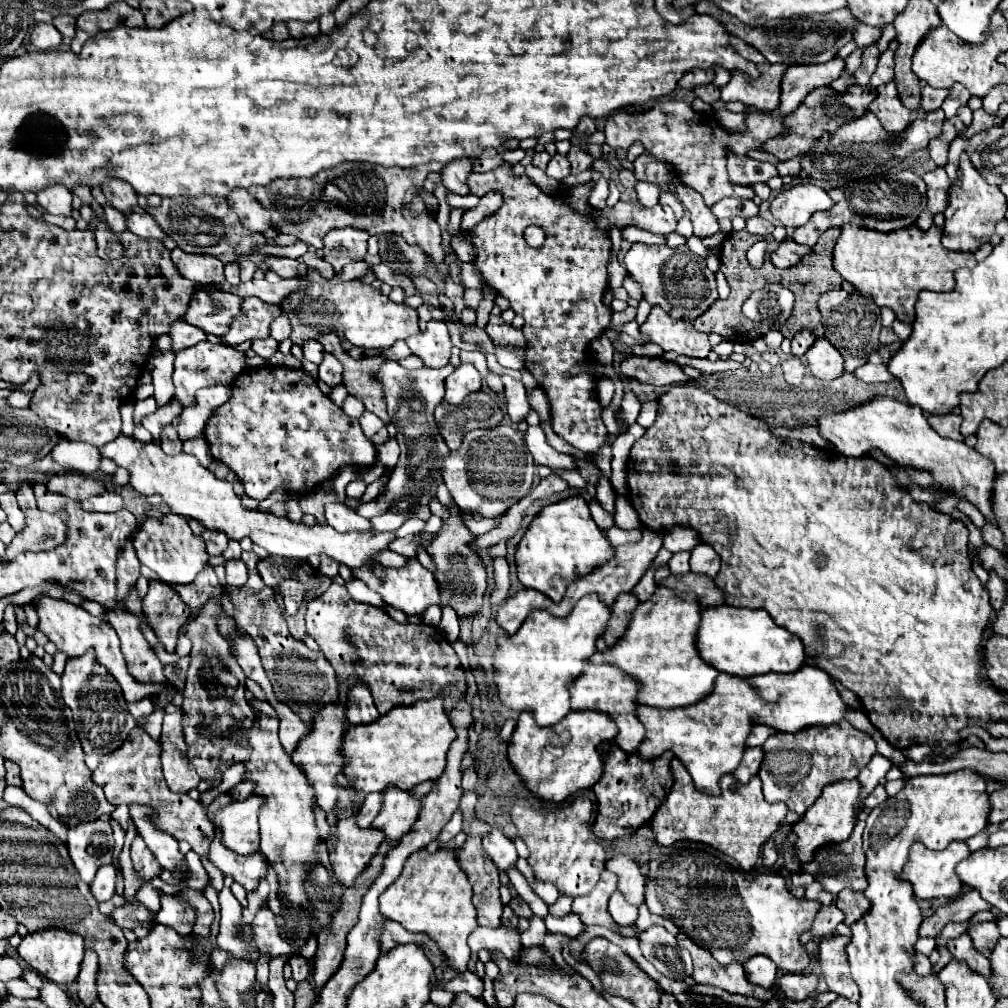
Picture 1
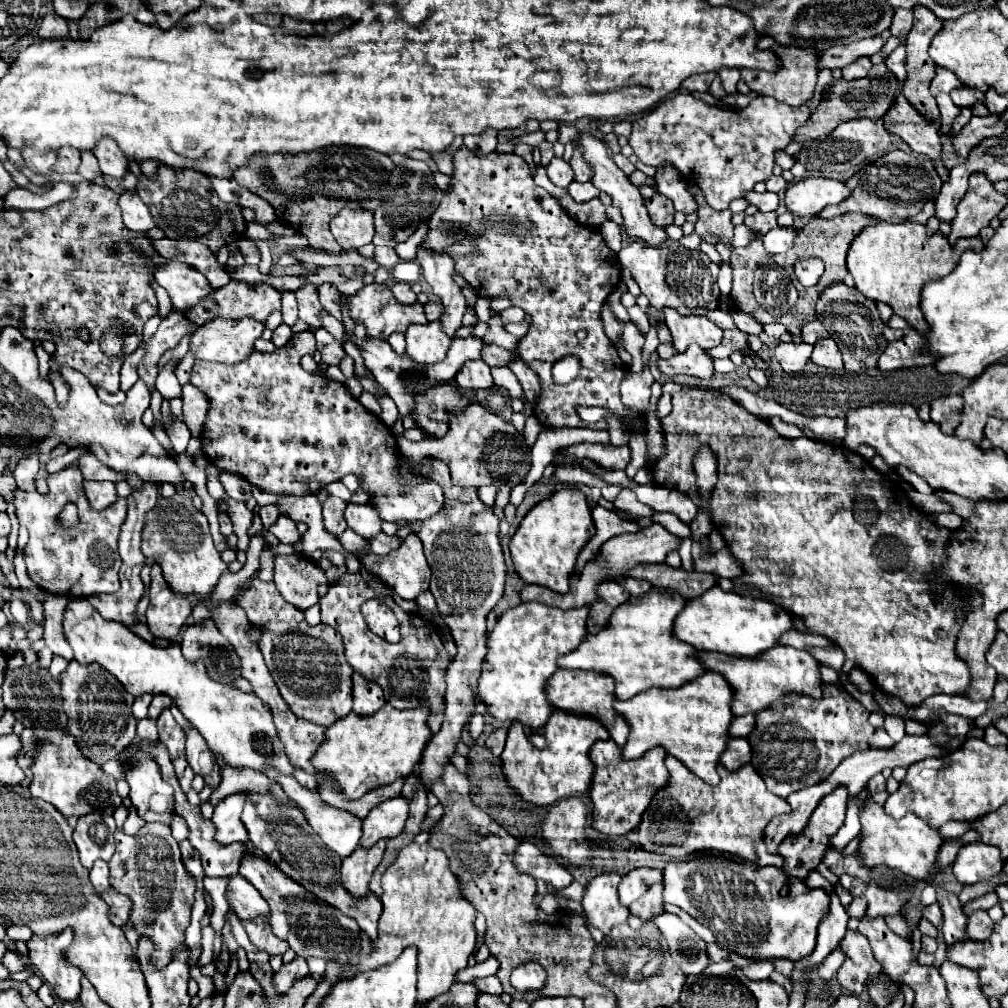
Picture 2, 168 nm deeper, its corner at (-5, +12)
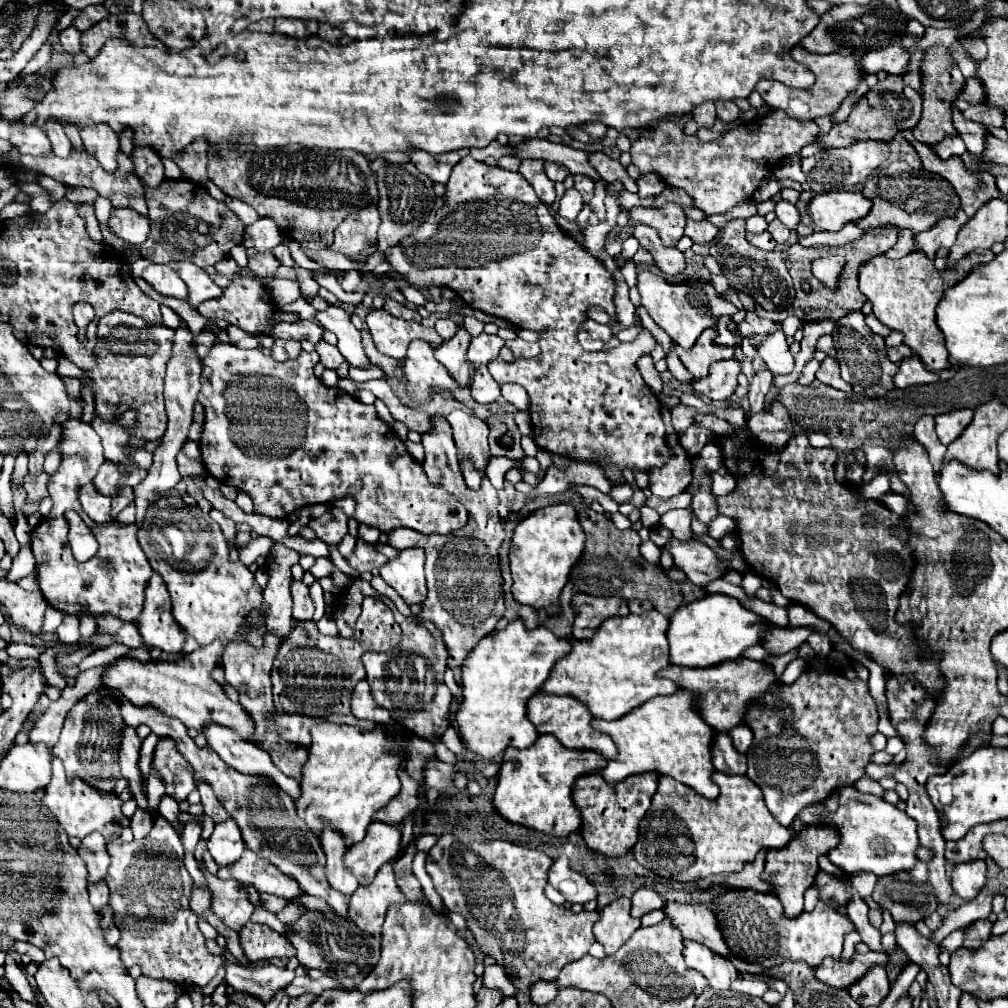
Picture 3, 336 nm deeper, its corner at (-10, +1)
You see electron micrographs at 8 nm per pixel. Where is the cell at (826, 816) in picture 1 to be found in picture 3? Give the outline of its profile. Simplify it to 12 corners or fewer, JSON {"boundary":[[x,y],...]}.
{"boundary":[[834,825],[804,829],[766,855],[764,879],[786,915],[798,917],[818,857],[840,833]]}

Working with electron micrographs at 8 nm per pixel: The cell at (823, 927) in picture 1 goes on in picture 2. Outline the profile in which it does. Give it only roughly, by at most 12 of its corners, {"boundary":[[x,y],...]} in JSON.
{"boundary":[[865,896],[853,898],[847,914],[865,916]]}

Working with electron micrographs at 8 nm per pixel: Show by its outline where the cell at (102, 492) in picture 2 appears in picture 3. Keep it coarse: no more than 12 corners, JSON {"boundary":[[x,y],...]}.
{"boundary":[[92,483],[80,487],[80,503],[92,521],[110,521],[112,499]]}

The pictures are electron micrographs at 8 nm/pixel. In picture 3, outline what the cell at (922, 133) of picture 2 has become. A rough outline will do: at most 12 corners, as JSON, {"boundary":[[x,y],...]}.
{"boundary":[[900,131],[922,167],[944,177],[972,217],[982,203],[1000,197],[990,173],[970,173],[960,157],[942,159],[932,145]]}

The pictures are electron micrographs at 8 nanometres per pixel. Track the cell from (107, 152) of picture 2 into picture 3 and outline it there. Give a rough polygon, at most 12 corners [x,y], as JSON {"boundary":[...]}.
{"boundary":[[104,123],[80,135],[88,155],[106,171],[118,169],[120,143]]}

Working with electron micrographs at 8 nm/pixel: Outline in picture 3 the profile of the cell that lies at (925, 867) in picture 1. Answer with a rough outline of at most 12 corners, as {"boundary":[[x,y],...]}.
{"boundary":[[842,787],[840,807],[802,809],[836,825],[830,859],[848,875],[910,871],[916,823],[882,797]]}

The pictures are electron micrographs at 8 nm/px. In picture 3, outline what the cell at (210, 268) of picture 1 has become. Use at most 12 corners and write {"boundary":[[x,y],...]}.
{"boundary":[[190,261],[170,263],[190,287],[188,303],[216,299],[222,289],[202,267]]}

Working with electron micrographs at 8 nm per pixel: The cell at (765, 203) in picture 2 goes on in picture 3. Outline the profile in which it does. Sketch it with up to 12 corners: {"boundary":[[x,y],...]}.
{"boundary":[[778,201],[774,213],[788,229],[800,223],[800,211]]}

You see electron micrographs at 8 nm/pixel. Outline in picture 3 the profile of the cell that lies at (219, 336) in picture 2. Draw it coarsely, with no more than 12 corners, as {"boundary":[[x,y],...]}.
{"boundary":[[278,321],[264,337],[270,339],[322,339],[314,321]]}

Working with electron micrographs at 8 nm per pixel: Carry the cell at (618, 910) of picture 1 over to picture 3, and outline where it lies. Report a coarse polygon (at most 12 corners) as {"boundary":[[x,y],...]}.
{"boundary":[[650,887],[632,895],[632,917],[662,909],[664,899]]}

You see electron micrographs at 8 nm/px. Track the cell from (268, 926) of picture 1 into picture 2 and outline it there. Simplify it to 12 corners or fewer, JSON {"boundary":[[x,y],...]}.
{"boundary":[[239,874],[229,876],[227,898],[239,920],[267,918],[267,902]]}

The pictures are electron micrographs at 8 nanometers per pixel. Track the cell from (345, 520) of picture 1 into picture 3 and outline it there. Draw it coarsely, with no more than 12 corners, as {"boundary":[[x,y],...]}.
{"boundary":[[358,527],[358,539],[378,543],[380,531],[376,527]]}

